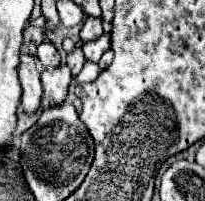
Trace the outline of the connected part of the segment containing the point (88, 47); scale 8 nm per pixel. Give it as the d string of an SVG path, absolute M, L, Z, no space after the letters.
M105 33L103 37L99 37L97 41L83 43L83 45L81 45L81 49L83 49L83 53L85 53L85 59L89 59L89 61L99 61L101 55L103 55L109 47L111 47L111 43L109 43L109 35L107 35L107 33Z

